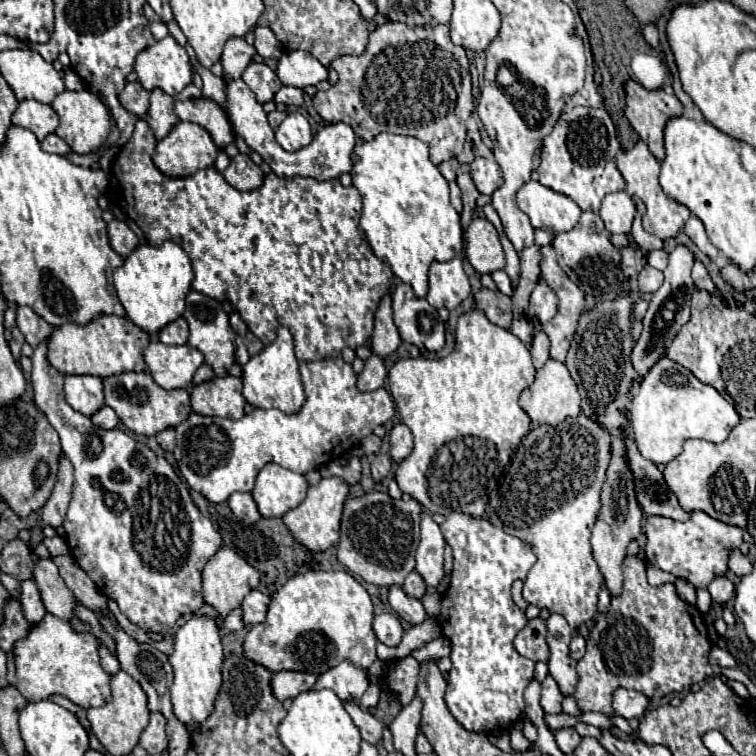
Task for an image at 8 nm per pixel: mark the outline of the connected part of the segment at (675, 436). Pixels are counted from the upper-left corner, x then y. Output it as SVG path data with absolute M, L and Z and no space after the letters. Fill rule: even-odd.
M666 356L660 358L644 376L630 404L630 424L638 450L654 464L672 462L682 452L684 440L690 438L702 438L720 444L728 438L730 430L738 422L740 414L716 388L702 384L690 370Z

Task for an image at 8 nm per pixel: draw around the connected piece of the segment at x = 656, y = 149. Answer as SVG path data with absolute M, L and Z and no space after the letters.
M634 80L626 86L626 118L640 138L648 144L656 160L664 160L664 126L670 118L682 114L682 104L674 94L666 90L646 90Z

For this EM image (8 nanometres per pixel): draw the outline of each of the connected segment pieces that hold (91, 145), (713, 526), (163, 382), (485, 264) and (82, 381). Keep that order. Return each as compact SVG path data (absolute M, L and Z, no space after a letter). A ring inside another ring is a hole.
M64 90L62 94L58 94L54 98L52 108L60 116L60 126L56 128L56 134L68 142L68 146L72 148L72 152L88 154L88 152L98 150L106 142L106 138L108 138L108 134L112 130L112 120L110 120L108 108L90 90L80 90L80 92Z
M692 512L690 518L684 522L676 522L664 516L648 516L644 534L648 538L648 564L672 572L676 578L688 580L690 584L694 584L694 588L706 588L714 578L726 574L730 550L736 550L742 544L744 530L714 520L706 512Z
M152 340L144 350L144 360L154 382L166 390L172 390L188 388L192 384L192 376L204 362L204 356L190 344L166 346L160 340Z
M474 218L464 230L464 256L478 274L492 274L506 264L496 228L486 218Z
M66 374L64 376L64 394L66 402L84 416L92 416L96 410L104 406L104 392L102 392L102 380L98 376L78 376L78 374Z

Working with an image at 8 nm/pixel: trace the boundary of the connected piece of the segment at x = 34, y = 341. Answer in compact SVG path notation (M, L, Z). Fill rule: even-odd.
M18 306L16 308L16 326L20 328L26 342L32 348L36 348L54 330L54 326L50 326L40 314L34 314L34 310L30 310L30 306Z

